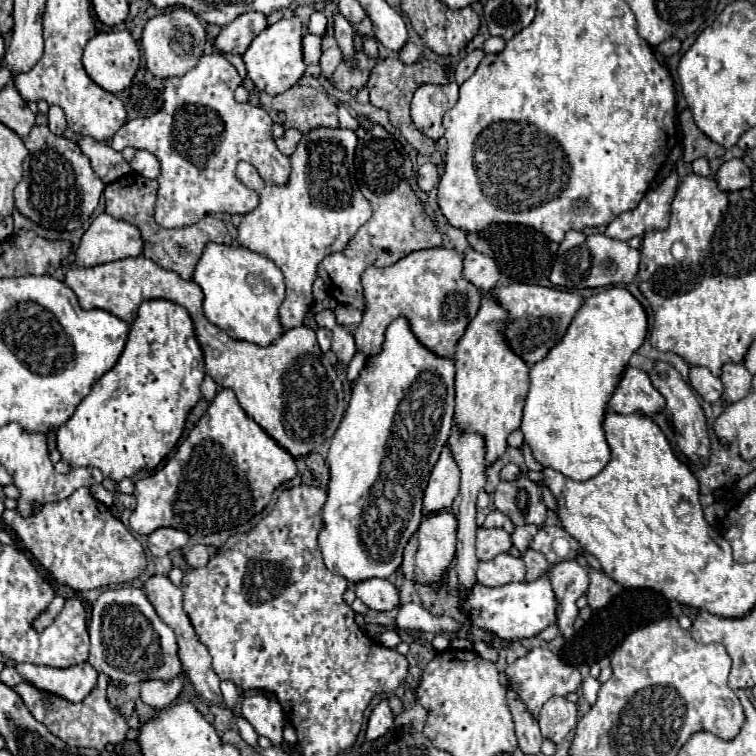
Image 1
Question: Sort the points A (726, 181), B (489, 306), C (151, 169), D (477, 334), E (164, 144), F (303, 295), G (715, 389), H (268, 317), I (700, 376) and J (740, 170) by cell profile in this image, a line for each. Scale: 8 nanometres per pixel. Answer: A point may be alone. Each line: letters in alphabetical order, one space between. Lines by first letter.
A J
B D
C
E
F
G I
H

